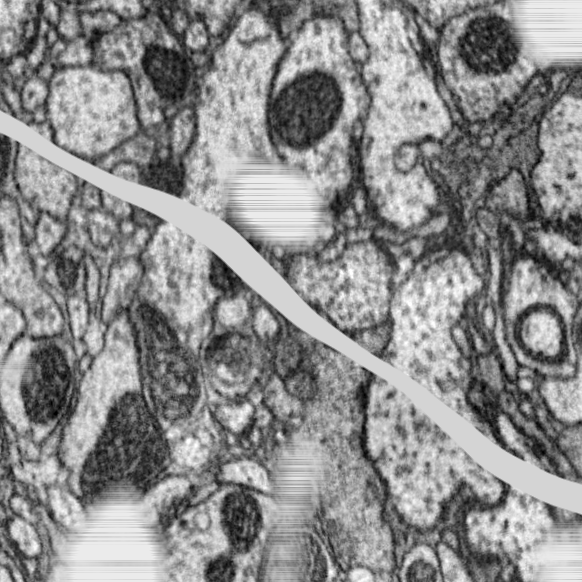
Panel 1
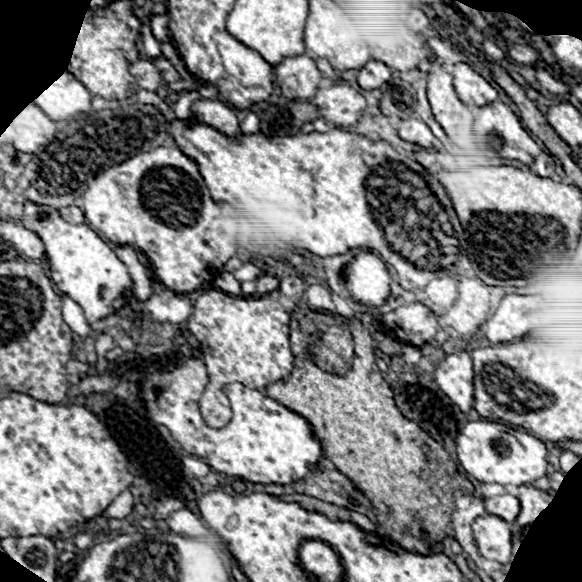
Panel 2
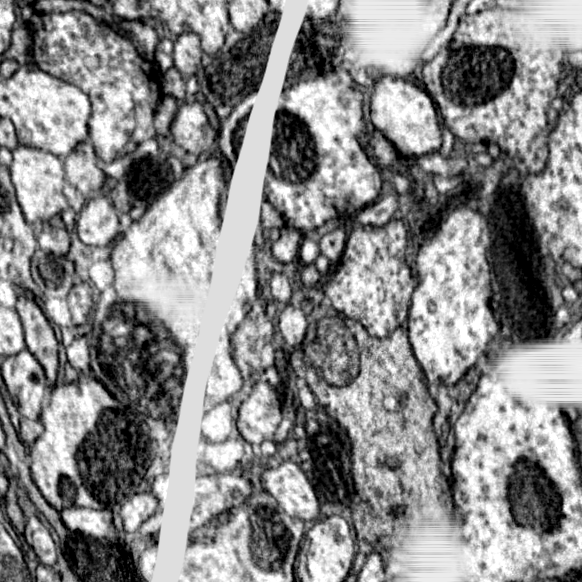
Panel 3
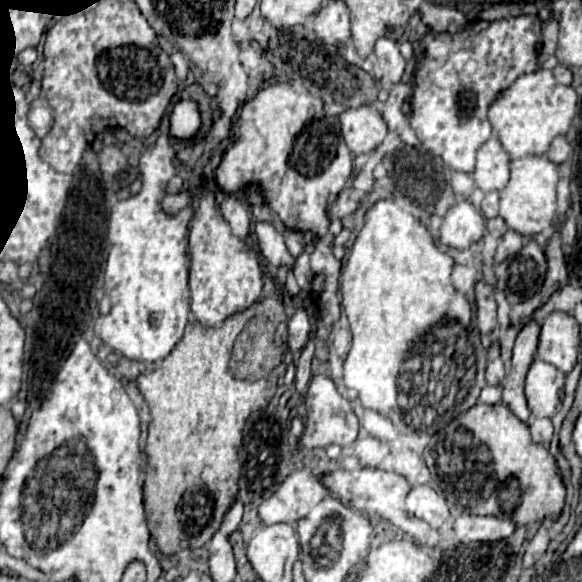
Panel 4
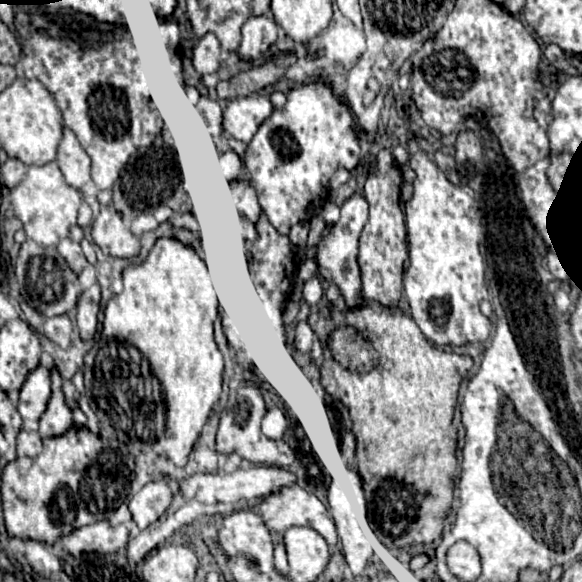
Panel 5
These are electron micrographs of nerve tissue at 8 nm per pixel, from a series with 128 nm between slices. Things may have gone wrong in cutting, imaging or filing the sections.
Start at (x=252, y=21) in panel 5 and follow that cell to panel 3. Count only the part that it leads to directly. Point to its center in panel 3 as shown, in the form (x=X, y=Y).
(x=248, y=7)

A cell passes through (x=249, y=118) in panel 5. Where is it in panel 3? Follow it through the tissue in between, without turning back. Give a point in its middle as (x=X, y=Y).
(x=195, y=128)

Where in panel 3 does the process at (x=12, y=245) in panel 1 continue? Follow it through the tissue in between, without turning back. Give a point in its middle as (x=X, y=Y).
(x=39, y=338)

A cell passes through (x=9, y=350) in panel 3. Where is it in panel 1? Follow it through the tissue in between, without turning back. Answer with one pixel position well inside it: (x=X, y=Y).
(x=8, y=325)

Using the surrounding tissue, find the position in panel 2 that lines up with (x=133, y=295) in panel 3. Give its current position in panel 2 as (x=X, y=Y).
(x=377, y=176)

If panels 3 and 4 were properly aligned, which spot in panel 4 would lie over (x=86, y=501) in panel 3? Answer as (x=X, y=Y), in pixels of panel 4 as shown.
(x=489, y=502)

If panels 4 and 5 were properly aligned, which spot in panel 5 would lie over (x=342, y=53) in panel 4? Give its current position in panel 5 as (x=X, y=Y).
(x=253, y=46)

